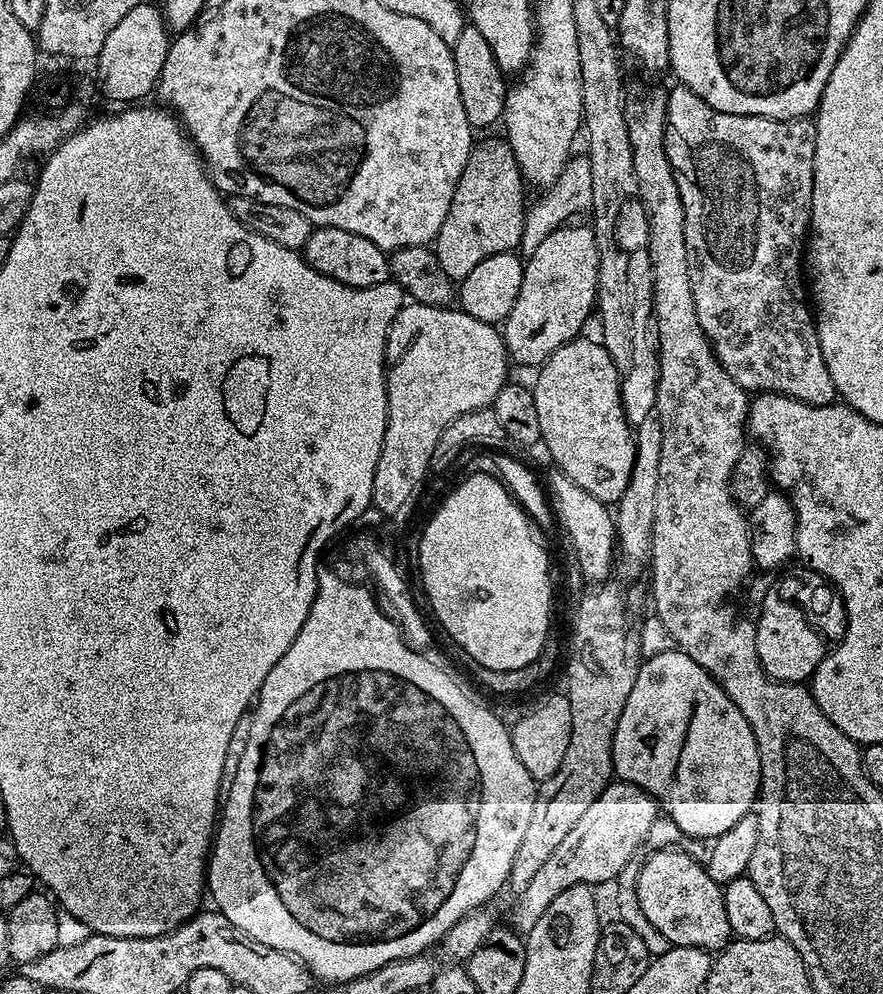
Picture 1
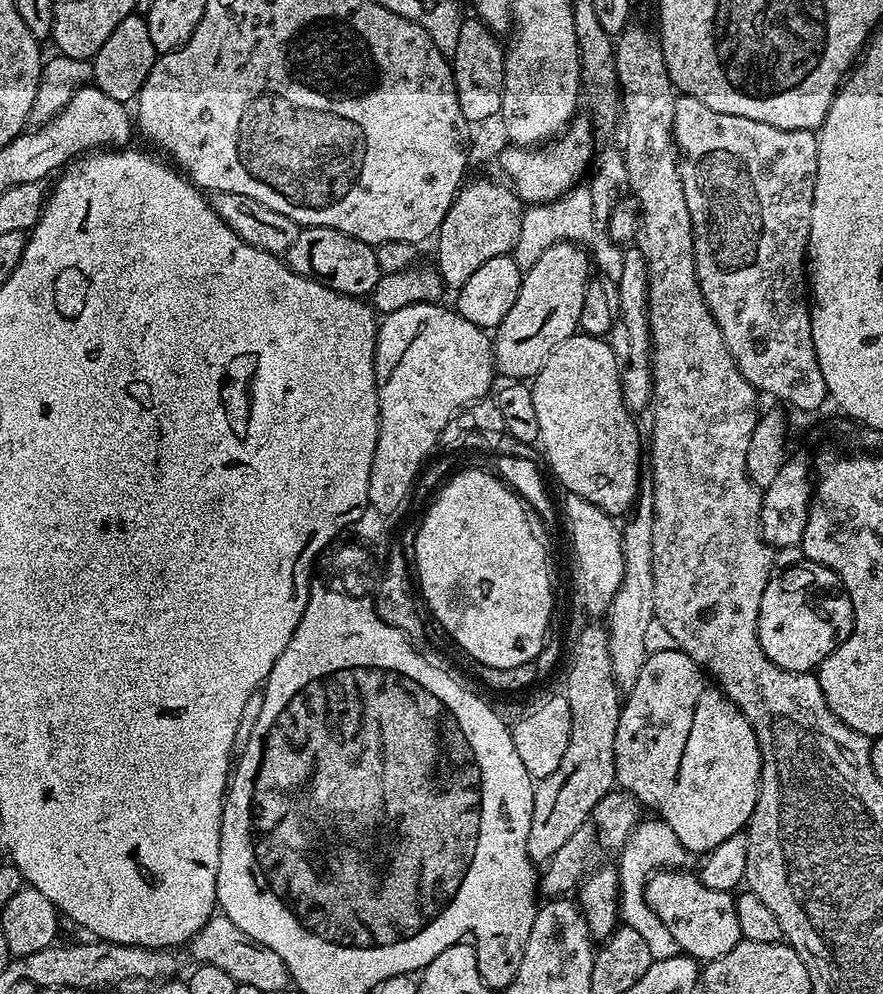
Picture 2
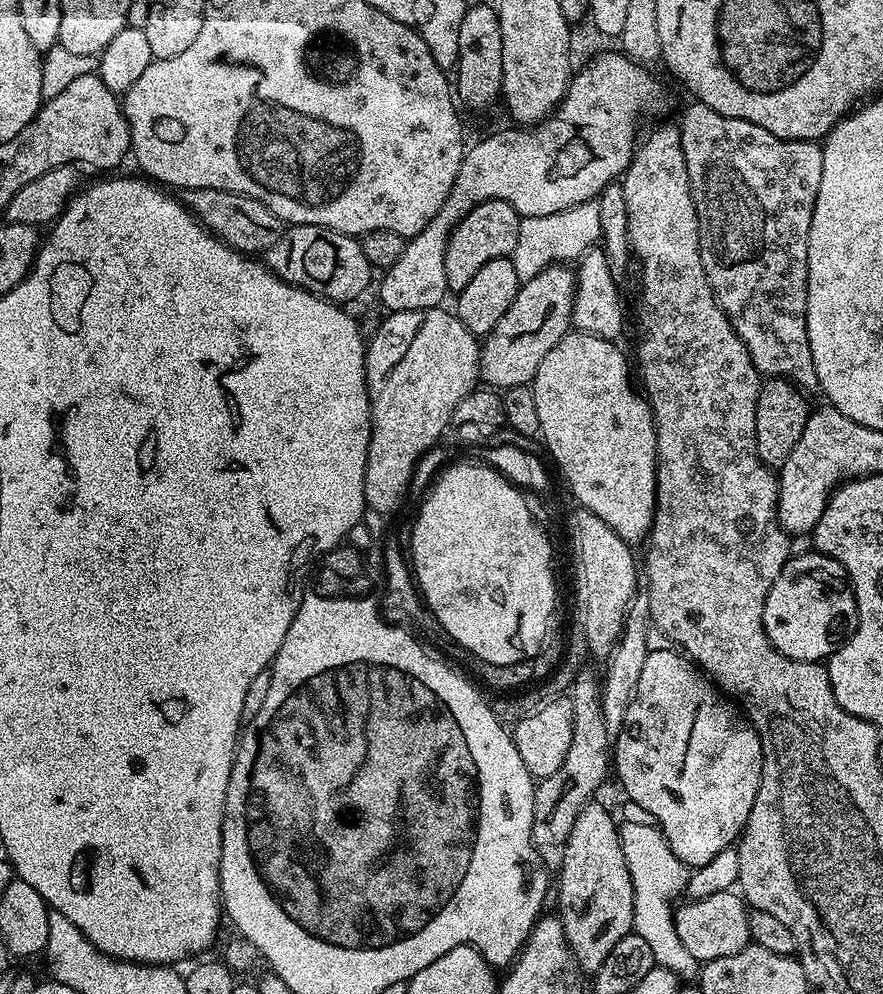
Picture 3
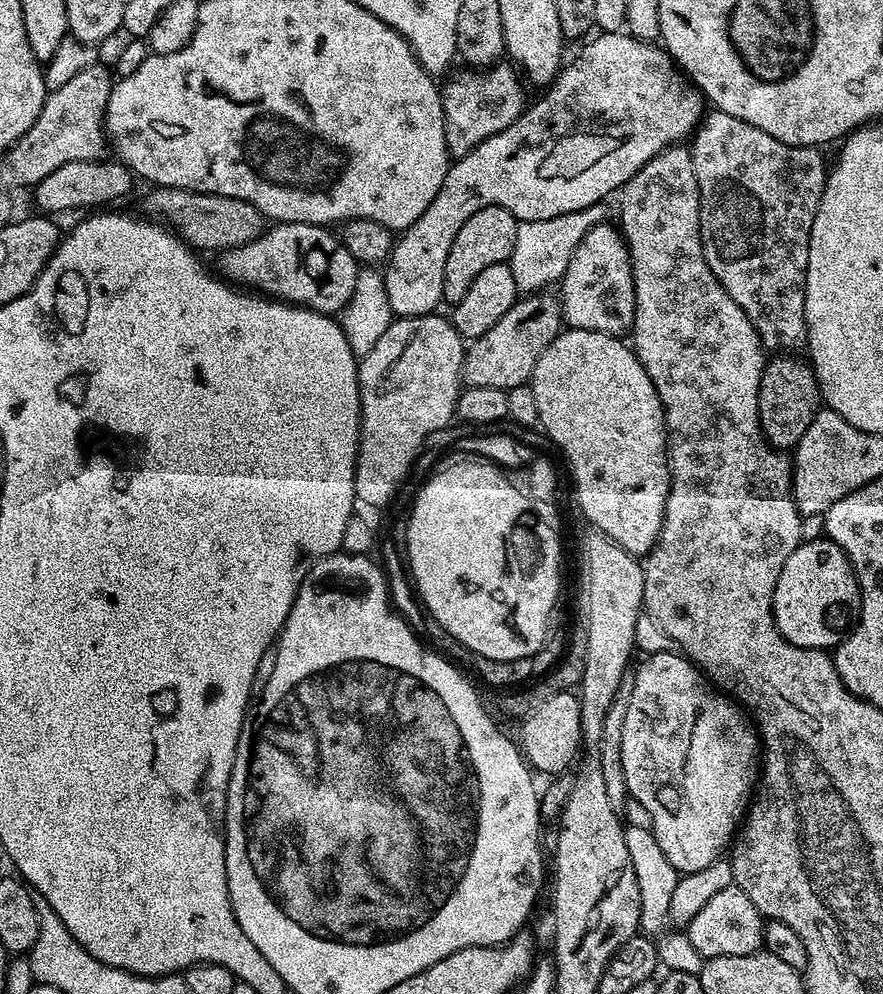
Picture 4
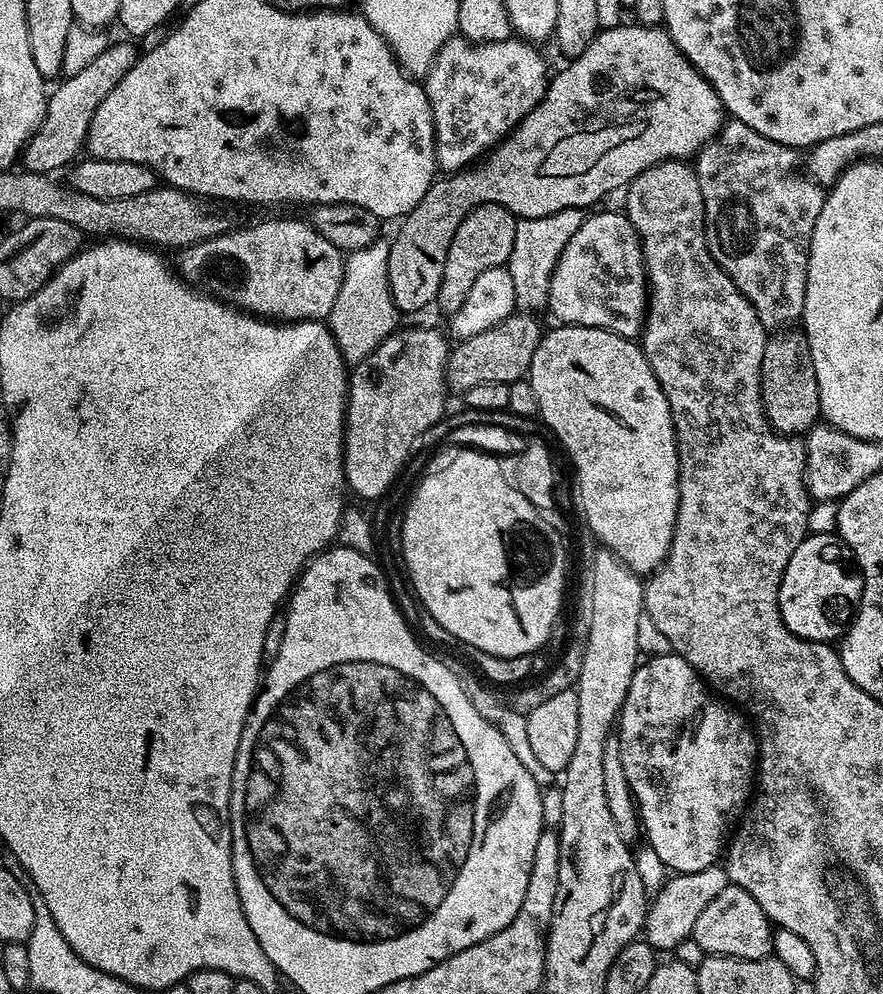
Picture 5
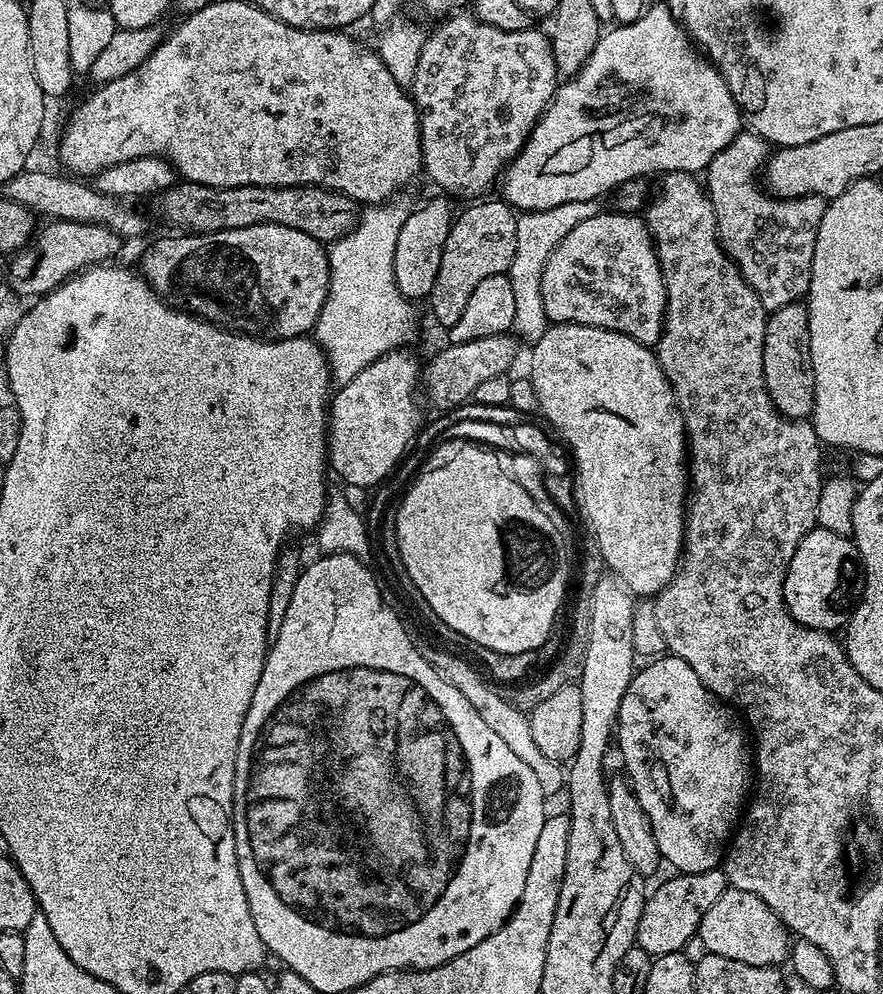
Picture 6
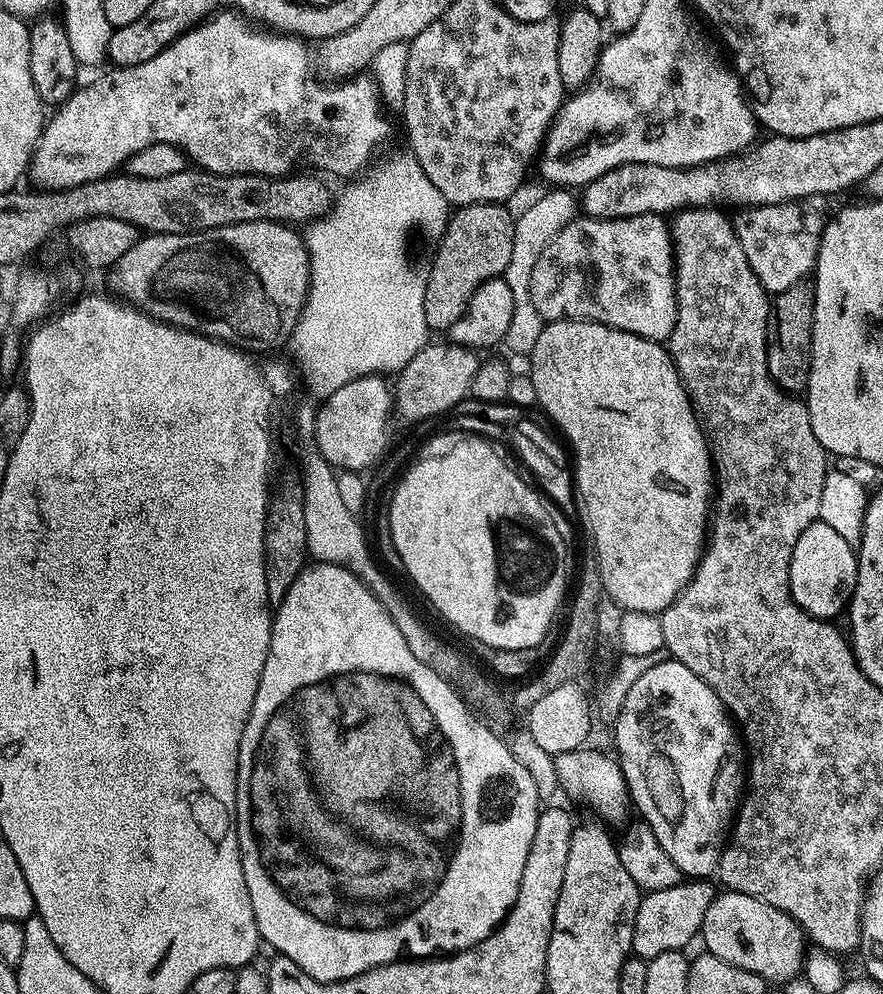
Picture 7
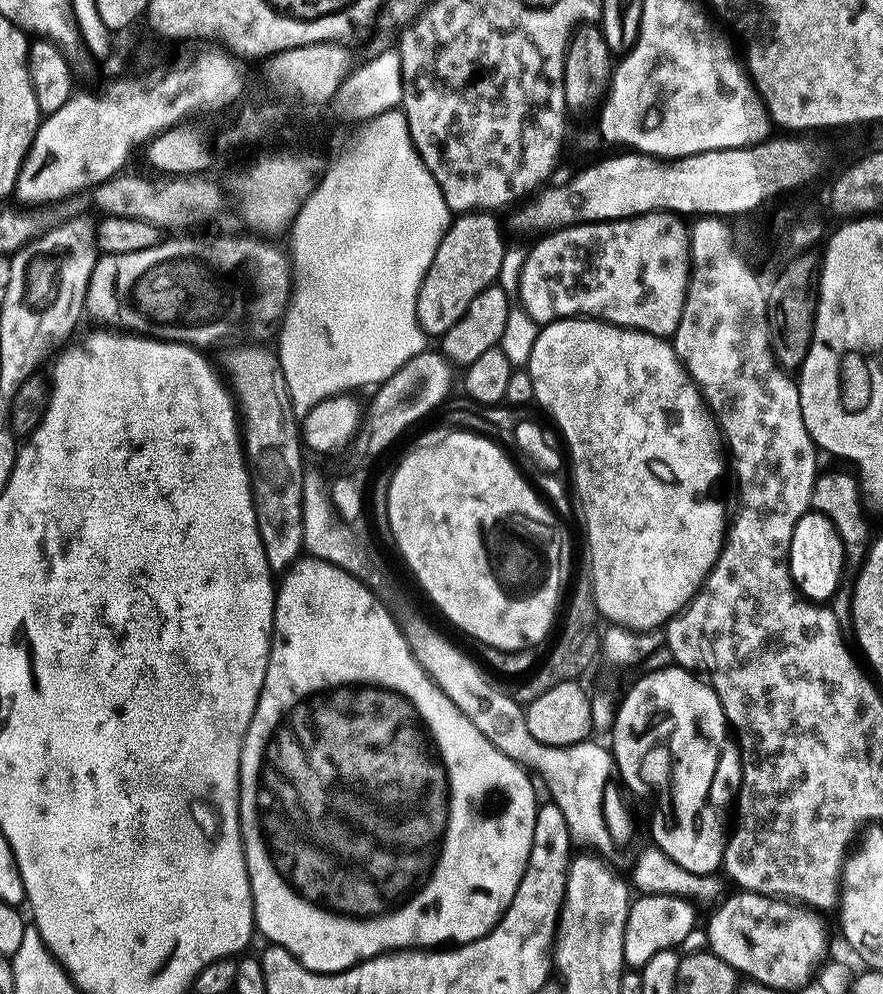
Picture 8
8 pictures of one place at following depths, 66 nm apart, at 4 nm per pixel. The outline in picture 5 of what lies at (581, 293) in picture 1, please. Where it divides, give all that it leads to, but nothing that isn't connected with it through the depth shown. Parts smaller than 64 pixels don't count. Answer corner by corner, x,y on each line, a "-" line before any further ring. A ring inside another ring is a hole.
517,311
508,316
498,326
490,326
490,330
482,330
482,334
474,334
474,338
459,341
449,351
448,365
444,371
447,387
463,394
470,386
478,386
482,382
502,382
510,385
515,380
527,377
528,367
534,358
534,350
538,350
538,342
542,335
542,327
535,315

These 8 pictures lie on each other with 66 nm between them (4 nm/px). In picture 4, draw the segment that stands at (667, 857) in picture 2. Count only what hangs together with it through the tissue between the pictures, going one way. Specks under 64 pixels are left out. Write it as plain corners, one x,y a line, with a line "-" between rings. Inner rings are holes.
627,825
624,830
626,848
633,863
634,874
638,880
640,902
640,927
645,935
656,938
656,949
659,952
661,965
671,972
694,973
699,975
703,968
704,958
694,949
685,933
668,932
664,930
670,926
669,908
670,898
673,897
674,888
677,886
680,874
670,864
670,860
663,854
661,846
654,838
651,829
642,826
-
643,826
643,827
642,827
-
660,935
662,935
660,937

